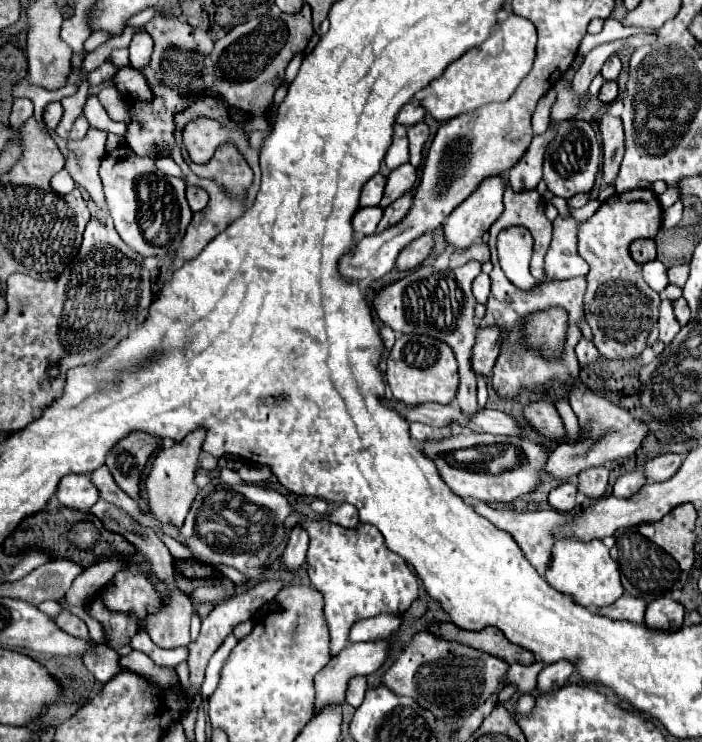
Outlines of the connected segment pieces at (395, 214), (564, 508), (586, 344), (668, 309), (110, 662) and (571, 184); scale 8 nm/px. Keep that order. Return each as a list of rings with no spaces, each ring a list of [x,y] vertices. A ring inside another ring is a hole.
[[[405,193],[401,199],[397,199],[393,205],[389,205],[385,209],[381,223],[377,225],[377,231],[385,231],[385,229],[397,225],[409,213],[409,209],[411,209],[411,193]]]
[[[565,481],[549,493],[549,503],[553,509],[557,509],[561,513],[571,513],[577,507],[575,495],[577,495],[575,481]]]
[[[581,337],[581,339],[579,339],[579,343],[577,343],[577,347],[575,347],[575,355],[577,355],[577,359],[579,359],[579,363],[581,363],[581,365],[587,365],[587,363],[597,361],[599,351],[595,349],[595,345],[593,345],[589,339]]]
[[[669,299],[661,301],[661,311],[659,311],[659,321],[657,323],[659,323],[659,339],[665,345],[669,345],[681,329],[681,325],[677,323],[675,313],[673,313],[673,303]]]
[[[93,643],[93,651],[85,653],[83,663],[95,675],[95,679],[101,683],[107,683],[111,677],[117,675],[117,671],[121,671],[117,651],[107,647],[107,645],[95,645]]]
[[[579,119],[565,121],[557,127],[557,137],[547,147],[543,163],[543,179],[547,181],[549,191],[563,199],[569,199],[577,193],[587,193],[595,183],[599,171],[599,159],[601,159],[601,145],[595,137],[593,127]]]

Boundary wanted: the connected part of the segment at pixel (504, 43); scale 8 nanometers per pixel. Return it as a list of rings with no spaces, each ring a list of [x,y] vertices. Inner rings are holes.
[[[509,15],[503,23],[495,27],[493,35],[487,41],[463,53],[443,71],[439,79],[431,81],[429,85],[431,93],[425,99],[421,99],[421,105],[437,121],[443,123],[461,113],[475,111],[487,103],[507,101],[533,67],[535,43],[537,43],[535,25],[531,21],[525,21],[523,17]]]

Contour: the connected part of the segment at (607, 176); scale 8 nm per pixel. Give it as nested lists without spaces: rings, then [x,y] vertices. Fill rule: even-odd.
[[[603,115],[599,129],[603,137],[603,181],[613,185],[623,159],[623,125],[621,119]]]

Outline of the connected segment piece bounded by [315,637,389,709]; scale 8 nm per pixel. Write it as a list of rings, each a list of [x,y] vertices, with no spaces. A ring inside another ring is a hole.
[[[389,637],[379,639],[379,641],[367,641],[367,643],[349,643],[337,657],[331,657],[331,661],[317,673],[317,677],[315,677],[315,693],[317,693],[315,709],[321,709],[329,703],[343,703],[349,679],[355,675],[375,673],[385,663],[387,653],[389,653]]]

